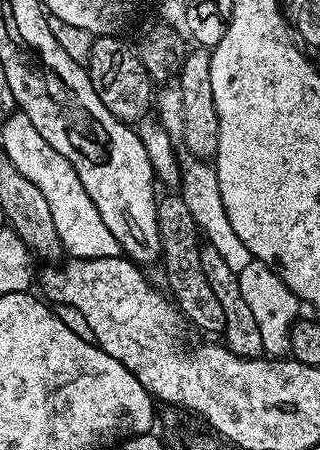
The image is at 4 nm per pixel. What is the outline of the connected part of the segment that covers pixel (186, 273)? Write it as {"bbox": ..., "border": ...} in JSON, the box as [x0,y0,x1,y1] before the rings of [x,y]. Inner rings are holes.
{"bbox":[158,194,225,334],"border":[[[174,194],[158,200],[158,229],[162,242],[160,264],[166,267],[165,287],[177,304],[178,311],[193,327],[195,324],[206,332],[222,334],[225,330],[223,307],[220,306],[220,298],[216,298],[216,293],[212,291],[212,282],[208,282],[208,277],[204,274],[204,265],[200,262],[204,244],[196,222],[188,206],[184,206],[181,195]]]}

